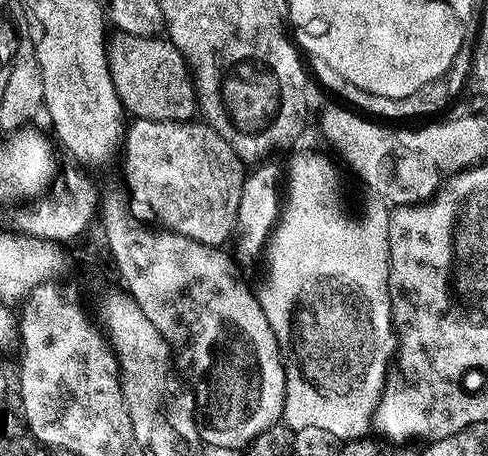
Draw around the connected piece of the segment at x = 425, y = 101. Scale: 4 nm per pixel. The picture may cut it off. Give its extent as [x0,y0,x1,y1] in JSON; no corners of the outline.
[308,48,470,124]

